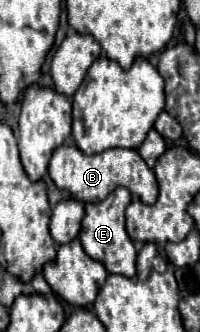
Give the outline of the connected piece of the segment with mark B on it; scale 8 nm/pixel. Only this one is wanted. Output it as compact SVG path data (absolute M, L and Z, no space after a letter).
M63 145L53 151L53 157L49 161L49 175L59 191L67 191L73 199L83 203L103 201L117 187L129 189L135 199L147 205L153 205L159 193L155 173L143 163L135 149L107 149L103 153L83 155L77 147Z

